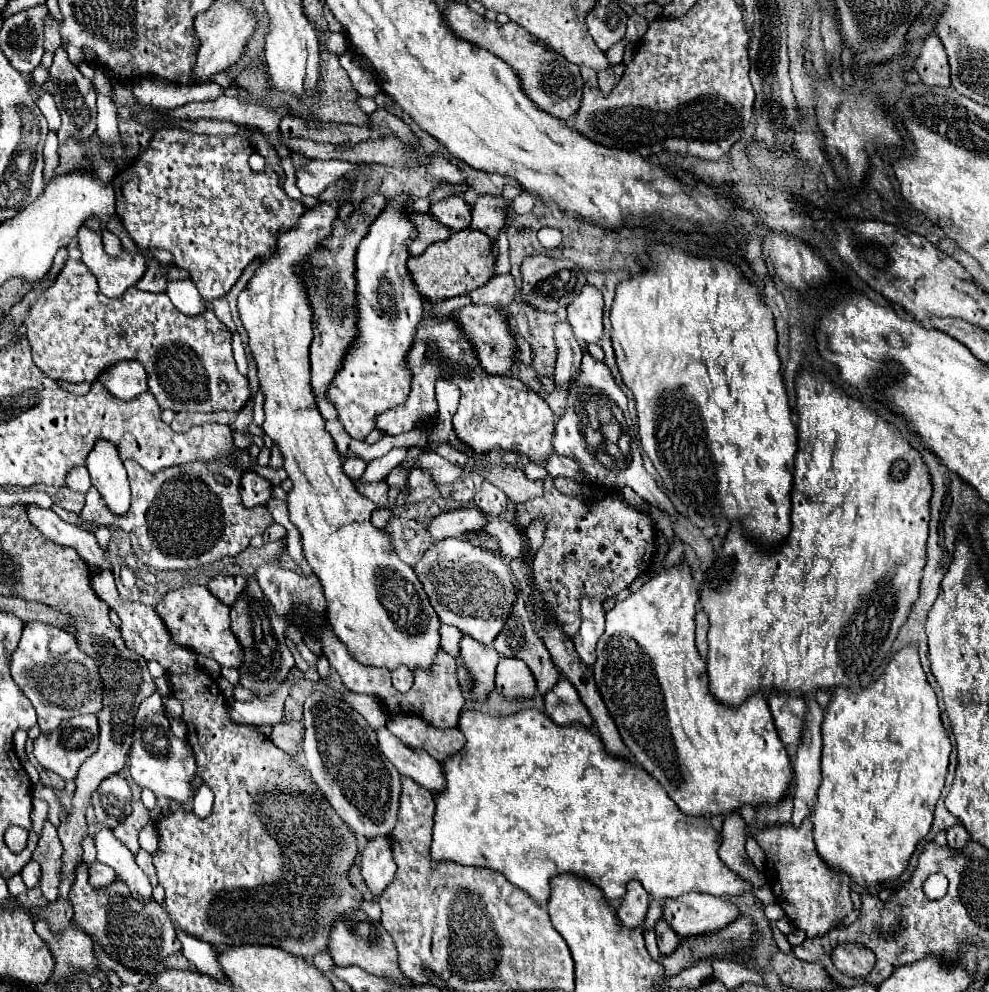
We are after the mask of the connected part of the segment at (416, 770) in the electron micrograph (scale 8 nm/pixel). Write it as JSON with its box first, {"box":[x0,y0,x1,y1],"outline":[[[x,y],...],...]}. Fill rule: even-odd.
{"box":[376,727,444,793],"outline":[[[386,727],[378,729],[376,735],[378,735],[380,751],[398,769],[400,775],[412,777],[416,783],[430,789],[432,793],[444,785],[444,775],[440,771],[440,763],[436,759],[432,759],[424,749],[414,749],[414,747],[404,745]]]}

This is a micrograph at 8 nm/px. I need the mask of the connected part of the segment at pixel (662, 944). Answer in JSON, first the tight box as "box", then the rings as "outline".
{"box":[656,919,680,957],"outline":[[[662,919],[656,923],[656,939],[658,939],[658,949],[662,957],[668,957],[672,951],[678,949],[680,939],[678,935],[674,935],[674,931],[670,931],[670,927],[666,927],[666,923],[662,923]]]}

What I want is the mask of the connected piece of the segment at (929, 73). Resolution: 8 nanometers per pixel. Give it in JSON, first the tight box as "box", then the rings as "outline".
{"box":[914,35,950,87],"outline":[[[928,35],[924,39],[924,45],[920,49],[914,69],[920,75],[924,85],[930,85],[930,87],[932,85],[940,85],[940,87],[950,85],[950,67],[948,67],[946,51],[936,35]]]}

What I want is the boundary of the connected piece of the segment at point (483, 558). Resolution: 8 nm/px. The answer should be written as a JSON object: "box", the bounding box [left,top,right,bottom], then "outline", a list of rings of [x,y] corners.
{"box":[414,539,518,645],"outline":[[[444,539],[430,547],[414,571],[442,623],[458,627],[484,645],[492,645],[512,615],[518,593],[514,573],[504,557],[464,539]]]}

